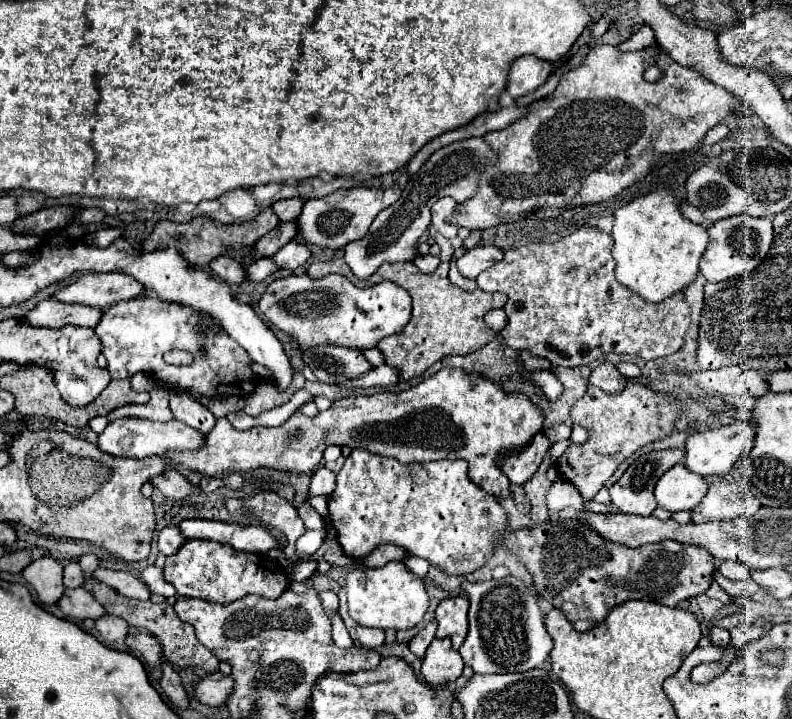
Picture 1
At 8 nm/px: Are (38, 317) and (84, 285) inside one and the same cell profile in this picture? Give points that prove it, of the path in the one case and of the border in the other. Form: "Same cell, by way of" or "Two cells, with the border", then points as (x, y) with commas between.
Two cells, with the border (51, 298), (58, 300), (60, 303), (69, 303), (72, 305), (84, 304), (90, 307), (97, 307), (103, 310)

